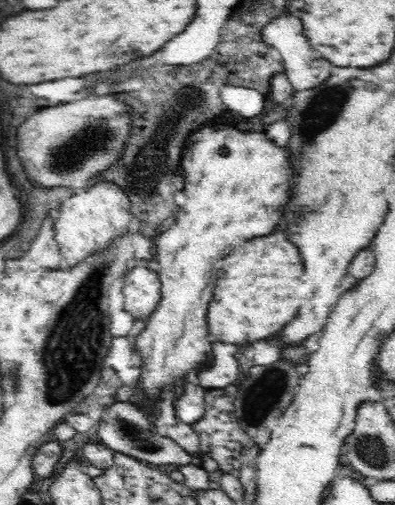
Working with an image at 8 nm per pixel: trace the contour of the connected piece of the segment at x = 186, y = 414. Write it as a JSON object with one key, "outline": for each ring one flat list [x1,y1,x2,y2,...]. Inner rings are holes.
{"outline":[[183,382,174,401,174,412,179,421,189,425,199,421,205,413,204,393,206,388,200,384]]}

